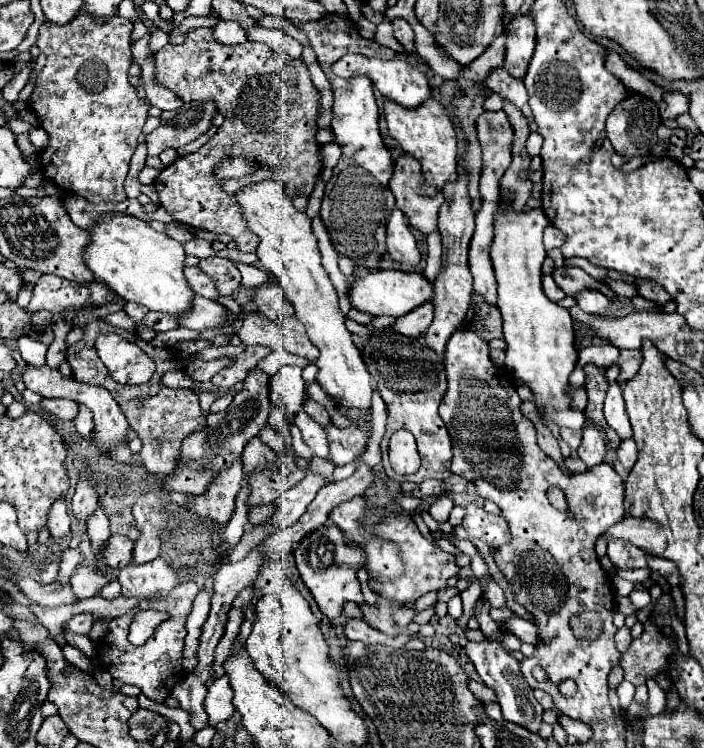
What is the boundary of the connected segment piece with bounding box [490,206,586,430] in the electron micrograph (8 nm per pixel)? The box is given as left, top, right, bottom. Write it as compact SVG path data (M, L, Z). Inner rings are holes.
M502 206L496 214L496 232L490 248L496 280L498 280L498 308L502 312L504 320L504 340L506 340L506 368L510 374L518 380L522 380L534 394L536 412L542 424L554 422L558 428L572 428L582 430L586 424L586 418L580 410L572 408L572 386L570 386L570 374L578 362L578 352L574 346L574 326L572 318L566 308L560 308L558 304L550 302L542 292L542 260L546 258L546 250L542 244L542 232L548 226L548 218L542 210L530 210L522 214L514 212L502 212Z

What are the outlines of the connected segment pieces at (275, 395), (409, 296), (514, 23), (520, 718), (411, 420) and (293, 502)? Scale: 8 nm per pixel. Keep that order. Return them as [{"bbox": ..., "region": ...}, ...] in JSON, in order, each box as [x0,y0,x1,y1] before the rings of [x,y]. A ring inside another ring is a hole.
[{"bbox":[270,366,306,418],"region":[[[282,366],[280,372],[272,378],[272,392],[270,400],[276,408],[280,408],[288,418],[294,418],[294,414],[302,408],[304,402],[304,390],[306,384],[302,380],[302,368],[300,366]]]},{"bbox":[348,270,434,316],"region":[[[374,270],[356,278],[348,290],[348,300],[352,308],[360,312],[368,312],[372,316],[404,316],[416,306],[428,302],[434,294],[434,286],[424,278],[424,274],[416,272],[396,272],[396,270]]]},{"bbox":[504,14,536,78],"region":[[[532,14],[514,16],[510,24],[504,28],[504,38],[506,38],[504,68],[514,78],[524,78],[526,74],[528,62],[534,54],[534,36],[536,36],[536,26]]]},{"bbox":[464,642,542,732],"region":[[[468,642],[464,646],[468,658],[474,662],[476,666],[476,672],[480,674],[482,682],[492,688],[496,692],[496,700],[498,704],[502,706],[502,716],[504,720],[508,722],[514,722],[530,732],[538,732],[540,726],[542,726],[542,706],[538,704],[538,700],[534,698],[532,694],[532,688],[528,686],[528,682],[524,680],[524,674],[520,672],[520,664],[516,658],[510,656],[510,650],[506,650],[502,644],[498,642],[482,642],[482,644],[476,644],[476,642]]]},{"bbox":[362,328,452,482],"region":[[[384,328],[380,332],[374,332],[368,340],[368,344],[362,350],[362,358],[368,366],[368,372],[372,374],[372,382],[376,384],[378,394],[388,406],[388,426],[386,436],[382,438],[382,466],[388,478],[398,482],[422,482],[426,478],[438,478],[446,480],[450,472],[450,458],[452,458],[452,444],[448,430],[438,414],[438,406],[446,394],[446,370],[442,364],[438,364],[436,352],[428,348],[422,340],[412,340],[406,336],[400,336],[392,332],[390,328]],[[396,430],[410,430],[416,438],[418,452],[422,458],[422,468],[412,476],[398,476],[390,462],[388,462],[388,440],[390,434]]]},{"bbox":[270,474,326,528],"region":[[[308,474],[298,486],[288,490],[280,500],[276,500],[276,512],[270,522],[274,522],[278,528],[292,526],[308,508],[308,504],[314,500],[316,492],[326,484],[322,476]]]}]

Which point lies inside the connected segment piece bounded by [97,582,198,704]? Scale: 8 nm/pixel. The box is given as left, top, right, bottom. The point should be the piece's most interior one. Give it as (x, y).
(155, 667)

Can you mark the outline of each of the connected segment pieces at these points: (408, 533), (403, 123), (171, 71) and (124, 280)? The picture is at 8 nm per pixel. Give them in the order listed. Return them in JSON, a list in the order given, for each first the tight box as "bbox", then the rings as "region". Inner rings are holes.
[{"bbox":[370,516,458,604],"region":[[[388,516],[382,524],[378,524],[374,528],[376,536],[384,538],[384,540],[392,540],[400,546],[400,552],[402,552],[402,560],[406,564],[406,574],[400,578],[400,580],[394,580],[394,582],[386,582],[386,584],[376,584],[374,580],[370,582],[370,588],[374,592],[380,592],[384,596],[388,596],[390,600],[398,602],[398,604],[408,604],[412,600],[418,600],[422,594],[430,592],[430,590],[440,590],[446,586],[446,580],[454,574],[458,574],[458,566],[454,562],[454,556],[452,554],[446,554],[442,552],[440,548],[432,546],[418,530],[416,522],[412,520],[412,516]]]},{"bbox":[384,98,456,188],"region":[[[428,98],[420,108],[400,108],[398,104],[384,100],[384,116],[388,122],[388,134],[406,154],[414,156],[422,164],[422,174],[430,186],[442,188],[448,180],[456,180],[456,132],[450,116],[436,98]]]},{"bbox":[154,28,322,252],"region":[[[198,28],[190,32],[180,46],[166,44],[162,50],[154,54],[154,66],[156,66],[156,82],[168,90],[172,90],[178,98],[184,102],[188,100],[216,100],[218,112],[226,118],[222,128],[194,154],[186,154],[176,158],[168,168],[164,168],[154,186],[160,196],[162,206],[174,216],[176,222],[186,224],[190,228],[202,228],[216,234],[228,234],[238,244],[240,252],[256,252],[258,238],[246,228],[246,222],[242,218],[242,212],[234,200],[234,194],[226,194],[220,190],[220,178],[214,174],[214,166],[224,156],[244,156],[258,160],[260,164],[274,166],[276,176],[288,194],[288,198],[294,198],[298,192],[310,194],[314,188],[314,182],[322,170],[318,144],[314,140],[314,134],[318,130],[316,118],[318,118],[318,90],[314,88],[310,74],[302,60],[290,60],[284,52],[274,52],[266,44],[260,42],[244,42],[236,46],[224,46],[218,44],[210,28]]]},{"bbox":[82,212,194,316],"region":[[[104,212],[88,228],[88,244],[82,254],[84,264],[96,280],[108,284],[122,300],[138,302],[148,310],[158,310],[170,316],[190,308],[194,292],[184,278],[184,248],[170,236],[156,232],[148,222],[126,212]]]}]

